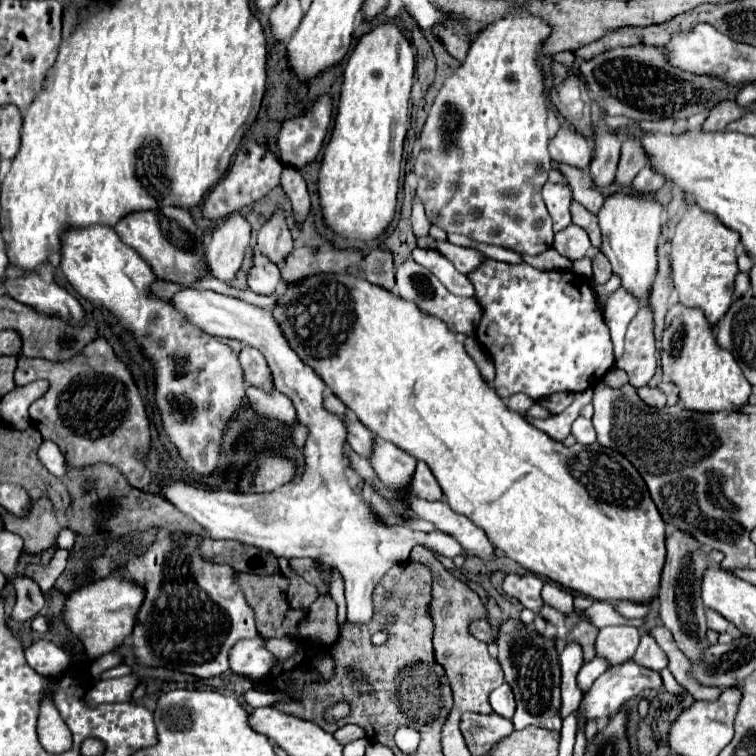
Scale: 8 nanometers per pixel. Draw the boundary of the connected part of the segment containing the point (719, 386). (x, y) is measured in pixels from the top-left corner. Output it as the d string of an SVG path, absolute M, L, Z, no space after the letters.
M674 304L666 312L666 328L662 338L662 372L678 386L680 400L688 410L696 412L718 412L718 410L740 410L748 402L750 384L744 380L736 358L716 344L712 324L706 320L700 308L688 308Z

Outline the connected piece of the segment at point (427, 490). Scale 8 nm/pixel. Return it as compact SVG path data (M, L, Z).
M418 462L416 472L412 476L412 488L410 488L412 496L424 498L424 500L442 500L442 488L438 484L438 480L434 478L434 474L430 472L430 468L426 466L426 462Z

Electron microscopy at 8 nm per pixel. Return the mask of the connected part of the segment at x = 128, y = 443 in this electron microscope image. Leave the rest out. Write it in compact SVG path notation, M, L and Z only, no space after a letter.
M96 338L94 342L88 344L88 348L84 348L78 356L66 362L50 362L42 358L20 356L14 378L16 378L16 386L24 386L42 378L50 382L48 392L30 404L30 418L46 440L52 440L54 444L58 444L60 452L64 454L66 466L82 470L98 462L104 462L104 464L116 466L122 472L122 476L126 476L132 488L146 490L146 486L152 482L152 474L140 462L140 452L148 448L150 422L146 416L140 390L132 378L132 372L122 362L122 358L116 356L112 344L106 338Z

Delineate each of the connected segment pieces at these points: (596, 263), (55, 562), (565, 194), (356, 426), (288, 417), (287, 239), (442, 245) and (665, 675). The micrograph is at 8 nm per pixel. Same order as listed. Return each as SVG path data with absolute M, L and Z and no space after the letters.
M601 252L592 259L592 271L592 278L598 284L605 284L612 276L611 264Z
M58 548L58 550L54 552L54 558L50 560L48 566L40 566L40 568L38 568L38 566L28 566L28 568L26 568L26 576L32 578L32 580L36 580L36 582L42 586L42 590L48 592L48 590L54 586L56 578L64 572L66 562L68 562L68 556L70 556L68 550Z
M546 182L542 188L542 198L546 202L550 216L552 216L554 232L560 232L562 228L566 228L572 222L570 220L570 204L574 200L572 188L568 184Z
M348 414L342 416L344 426L348 428L348 444L354 448L354 452L368 456L372 452L372 432L360 424L360 420L350 418Z
M248 386L246 390L254 410L262 416L266 416L268 420L278 420L280 424L292 424L296 418L294 406L288 400L288 396L280 394L280 390L276 386L272 386L272 392L264 392L262 388L256 386Z
M276 208L270 220L266 220L258 230L258 250L266 260L274 264L280 264L282 260L286 260L286 256L290 256L292 234L286 226L284 208Z
M424 236L424 238L418 238L418 246L420 248L434 248L438 252L442 252L448 260L454 262L454 266L462 272L462 274L470 274L474 272L484 260L486 256L474 248L462 248L462 246L454 246L450 244L448 240L440 242L440 240L434 240L432 236Z
M664 668L664 670L660 672L660 676L662 676L664 688L666 688L668 692L672 692L672 694L680 694L680 692L684 692L684 688L674 680L674 676L670 674L670 670L668 670L668 668Z

